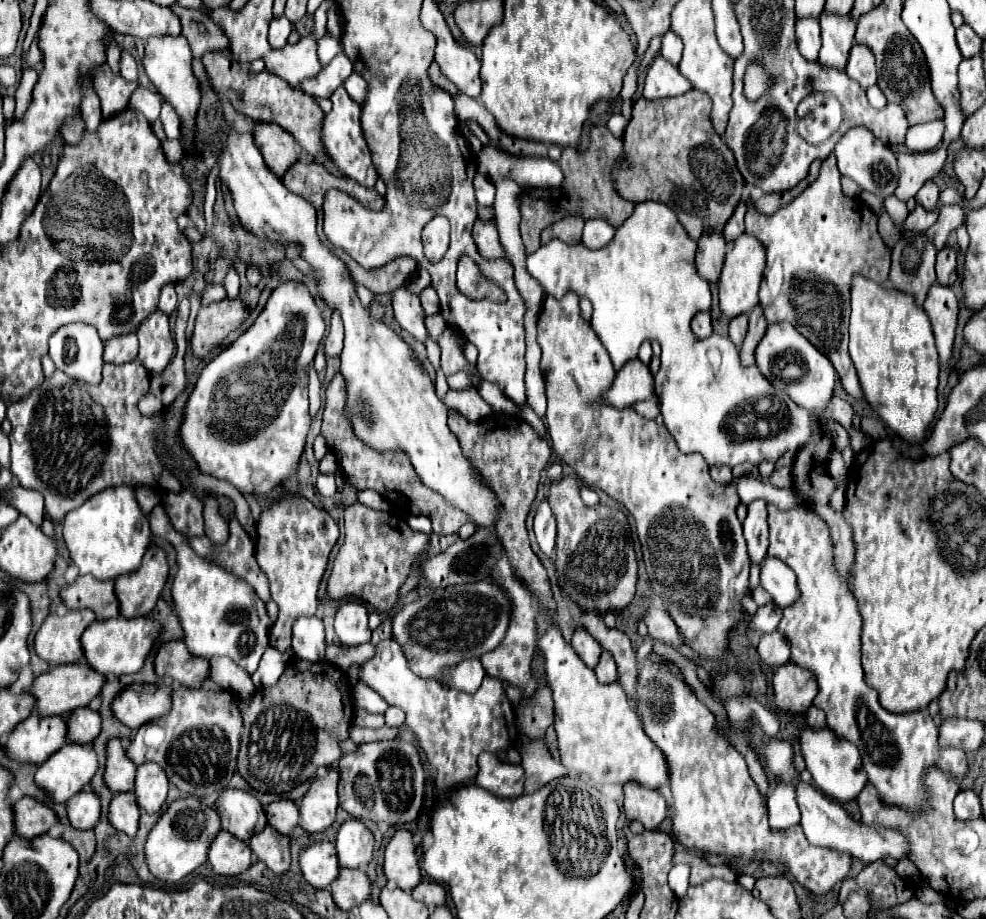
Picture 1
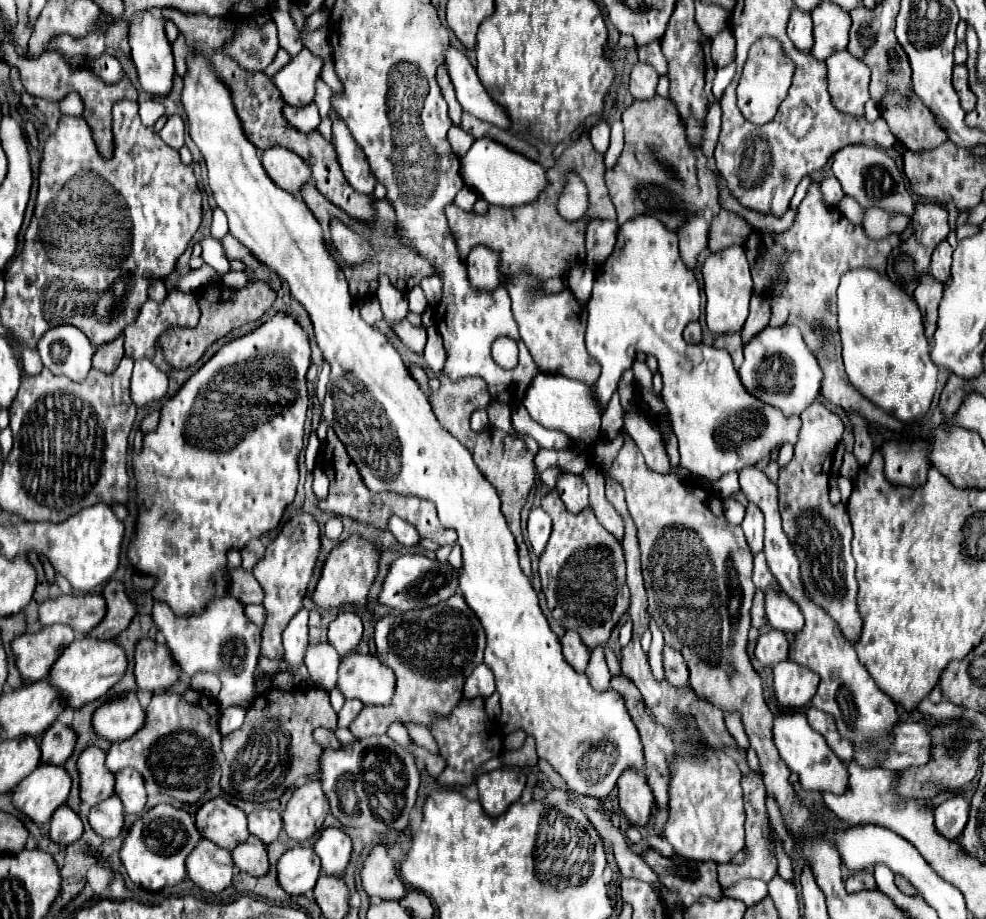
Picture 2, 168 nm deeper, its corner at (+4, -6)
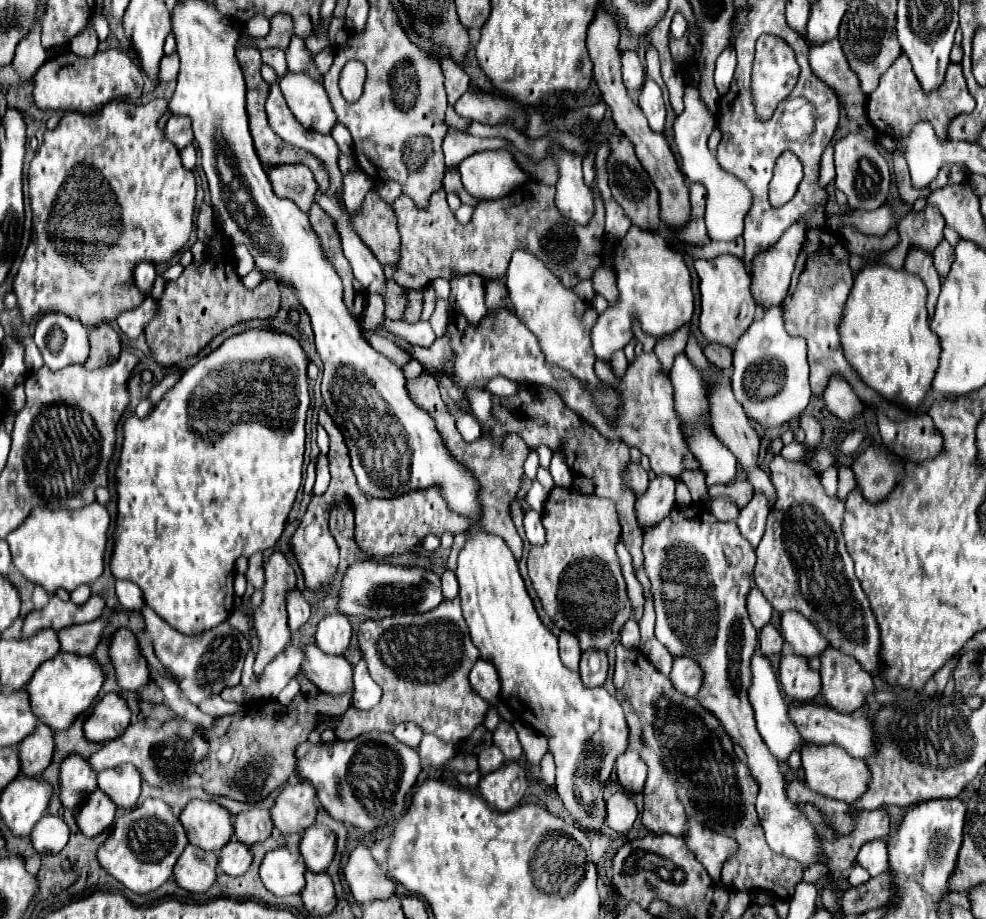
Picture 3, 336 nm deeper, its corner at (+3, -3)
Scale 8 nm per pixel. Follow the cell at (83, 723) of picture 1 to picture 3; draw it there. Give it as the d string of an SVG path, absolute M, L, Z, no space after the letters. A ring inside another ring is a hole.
M38 724L36 730L20 742L20 764L26 776L40 776L54 756L54 732L46 724Z

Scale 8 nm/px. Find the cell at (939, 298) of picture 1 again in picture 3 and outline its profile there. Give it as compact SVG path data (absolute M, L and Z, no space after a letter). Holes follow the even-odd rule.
M910 248L908 252L908 258L906 258L906 264L904 268L922 278L926 290L928 290L928 298L926 298L926 308L928 308L928 314L932 316L934 314L934 306L936 306L936 300L938 300L938 294L940 294L940 276L932 264L932 256L922 252L920 248Z

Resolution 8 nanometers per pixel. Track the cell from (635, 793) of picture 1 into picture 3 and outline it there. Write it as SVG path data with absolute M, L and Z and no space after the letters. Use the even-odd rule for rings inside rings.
M628 748L618 760L616 760L616 774L618 774L618 782L622 784L622 788L630 794L642 794L644 784L646 784L646 774L648 768L646 764L640 760L640 754L632 748Z

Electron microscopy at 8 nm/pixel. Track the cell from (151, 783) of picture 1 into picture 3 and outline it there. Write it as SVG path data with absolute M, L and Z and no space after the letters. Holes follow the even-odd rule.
M122 764L98 774L98 788L120 808L134 808L140 796L140 772L132 764Z

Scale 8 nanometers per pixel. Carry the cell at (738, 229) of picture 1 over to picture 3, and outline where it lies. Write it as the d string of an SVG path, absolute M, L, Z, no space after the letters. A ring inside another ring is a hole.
M831 141L823 152L819 167L818 182L821 186L826 187L832 179L835 178L834 166L834 143Z

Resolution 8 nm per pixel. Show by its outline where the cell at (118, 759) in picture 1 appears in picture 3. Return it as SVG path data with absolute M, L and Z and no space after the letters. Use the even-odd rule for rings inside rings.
M80 754L68 756L60 766L60 800L64 808L80 808L84 796L98 790L96 772Z

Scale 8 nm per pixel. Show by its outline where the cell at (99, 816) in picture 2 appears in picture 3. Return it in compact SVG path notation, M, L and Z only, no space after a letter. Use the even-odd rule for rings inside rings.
M92 792L76 814L76 822L86 836L98 836L114 822L116 804L102 792Z

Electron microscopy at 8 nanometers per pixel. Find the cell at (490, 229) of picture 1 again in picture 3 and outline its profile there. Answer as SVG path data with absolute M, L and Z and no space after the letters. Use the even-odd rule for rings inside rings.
M470 272L454 276L450 302L454 310L464 312L464 316L474 324L486 314L486 280L480 274Z

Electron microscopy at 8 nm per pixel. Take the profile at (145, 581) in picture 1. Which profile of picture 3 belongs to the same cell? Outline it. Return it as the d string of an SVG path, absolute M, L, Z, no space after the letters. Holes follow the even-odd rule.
M108 608L104 610L104 614L90 622L90 624L78 624L72 628L64 628L60 630L60 646L62 652L80 652L80 654L92 654L98 646L98 642L104 636L108 622Z

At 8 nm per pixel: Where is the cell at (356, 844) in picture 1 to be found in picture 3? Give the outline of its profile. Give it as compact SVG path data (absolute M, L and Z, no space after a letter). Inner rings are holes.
M314 824L302 834L300 852L306 860L308 870L326 872L336 854L336 834L328 826Z

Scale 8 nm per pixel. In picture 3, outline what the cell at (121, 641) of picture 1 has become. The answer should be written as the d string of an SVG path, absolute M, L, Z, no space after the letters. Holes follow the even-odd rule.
M60 652L60 656L46 660L36 670L36 676L32 676L26 690L30 694L32 710L36 710L36 716L44 724L48 724L52 730L64 730L82 712L86 712L90 708L90 704L96 700L104 680L106 680L104 668L94 656L82 656L76 652Z

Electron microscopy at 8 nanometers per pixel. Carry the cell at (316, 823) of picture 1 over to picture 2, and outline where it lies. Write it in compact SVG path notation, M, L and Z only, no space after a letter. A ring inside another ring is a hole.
M307 781L293 789L293 795L281 813L283 829L293 841L311 839L323 825L329 813L327 797L319 781Z

